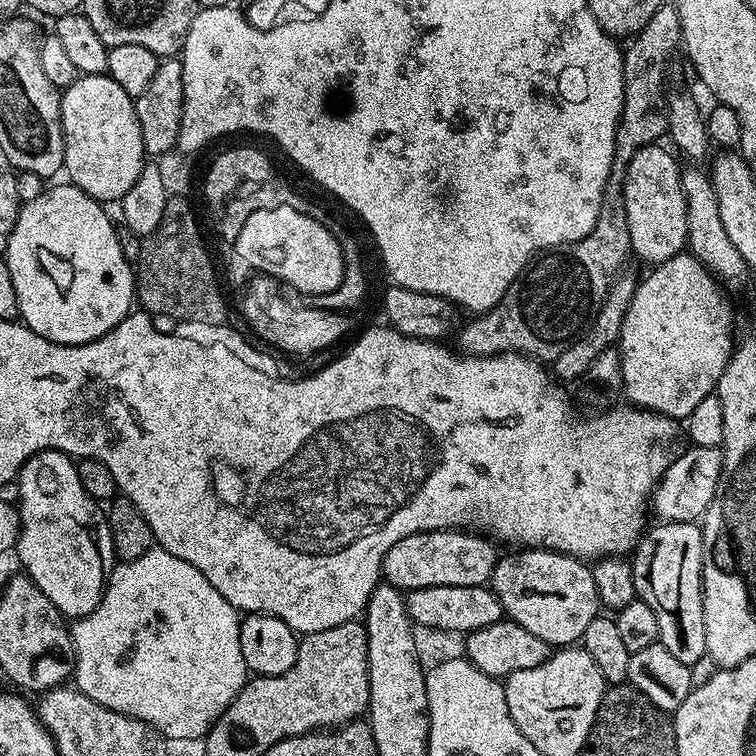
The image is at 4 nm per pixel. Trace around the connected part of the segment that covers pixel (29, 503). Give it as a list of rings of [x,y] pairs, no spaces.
[[[47,448],[44,452],[36,452],[33,454],[19,470],[18,483],[20,485],[20,498],[18,501],[18,511],[20,514],[20,537],[16,540],[14,549],[15,555],[20,555],[20,560],[24,563],[23,571],[38,586],[38,590],[42,590],[42,594],[46,594],[46,598],[50,598],[50,602],[54,602],[54,606],[59,610],[61,617],[79,618],[90,614],[98,606],[98,602],[104,593],[104,586],[108,582],[108,576],[112,572],[114,565],[117,563],[118,557],[114,550],[114,542],[112,541],[112,531],[108,525],[108,517],[105,509],[90,494],[86,494],[86,490],[82,490],[82,478],[78,478],[78,470],[76,469],[77,461],[69,456],[67,452],[60,451],[59,448]]]

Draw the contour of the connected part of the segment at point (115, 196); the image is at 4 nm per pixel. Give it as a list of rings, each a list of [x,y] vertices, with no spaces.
[[[81,75],[72,85],[63,89],[60,105],[62,106],[62,130],[64,131],[64,166],[63,171],[68,172],[67,179],[75,184],[86,194],[90,194],[95,200],[101,202],[119,202],[124,199],[126,190],[130,190],[130,186],[134,186],[134,182],[138,182],[138,178],[144,173],[144,165],[146,163],[146,153],[144,151],[144,143],[142,142],[142,130],[138,126],[138,118],[136,117],[136,105],[133,97],[126,94],[126,90],[122,90],[122,86],[118,86],[118,82],[114,82],[107,76],[86,76]]]

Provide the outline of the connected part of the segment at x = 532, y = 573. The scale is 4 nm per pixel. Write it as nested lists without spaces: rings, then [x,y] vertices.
[[[547,548],[520,550],[517,556],[501,555],[490,581],[492,593],[502,602],[504,615],[522,630],[530,630],[549,646],[572,646],[601,611],[591,567],[585,561]]]

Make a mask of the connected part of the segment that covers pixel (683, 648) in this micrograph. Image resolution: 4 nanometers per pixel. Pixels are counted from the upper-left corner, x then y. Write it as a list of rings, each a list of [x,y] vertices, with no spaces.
[[[673,520],[657,523],[657,528],[649,527],[640,538],[630,556],[634,586],[639,599],[654,610],[658,617],[660,631],[659,644],[678,662],[691,666],[698,658],[706,655],[706,622],[704,621],[704,534],[699,523],[691,520]]]

